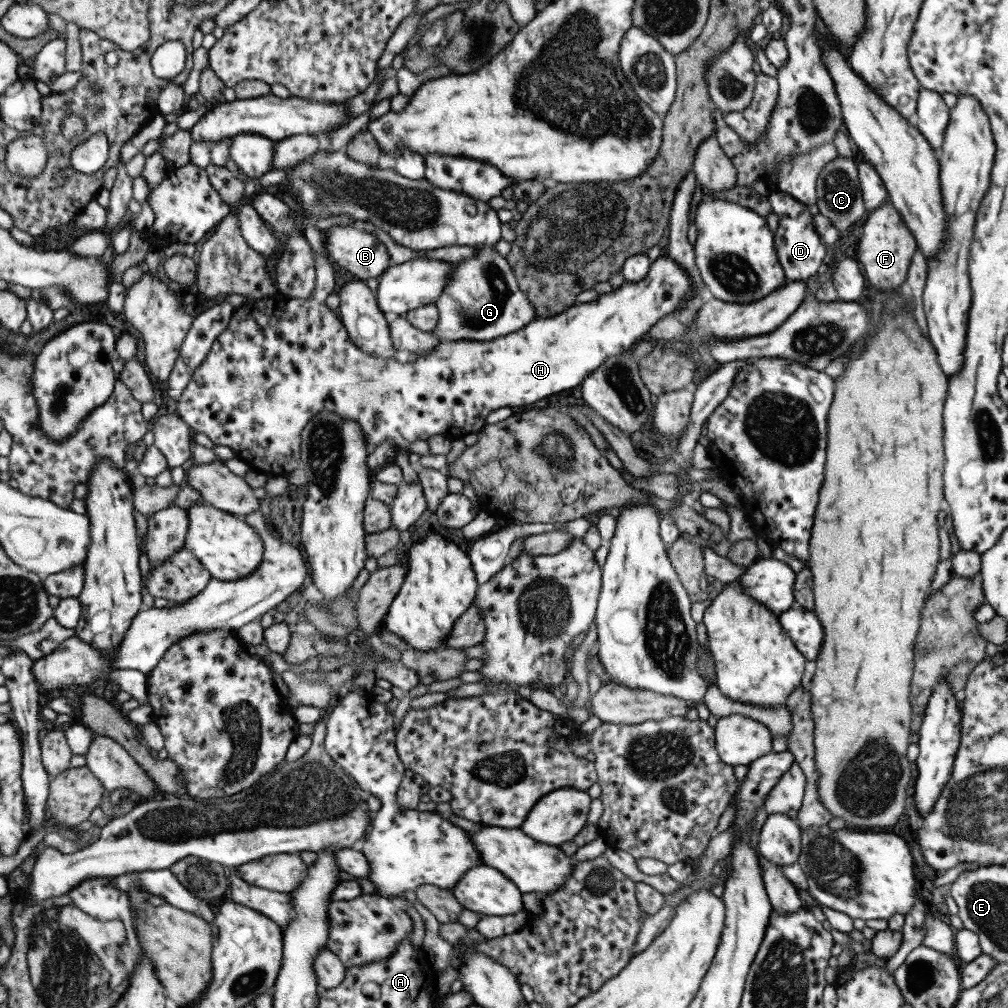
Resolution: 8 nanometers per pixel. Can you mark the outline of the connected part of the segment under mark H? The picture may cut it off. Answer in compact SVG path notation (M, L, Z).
M307 223L304 227L303 234L308 242L308 246L313 250L315 256L315 270L316 270L316 287L314 291L310 293L310 298L290 297L284 296L280 293L270 296L268 299L260 298L260 300L254 300L246 302L241 307L235 309L230 322L226 327L226 330L220 333L208 352L208 356L202 360L202 364L196 368L196 372L192 374L190 382L186 385L182 395L177 400L179 416L184 422L188 423L192 432L198 433L203 432L210 438L215 444L220 446L229 446L239 459L249 466L250 470L255 469L260 474L266 475L268 478L275 480L284 481L294 470L300 469L301 458L300 458L300 434L302 434L302 428L308 424L308 420L314 418L314 414L320 414L321 412L334 412L338 416L342 416L344 420L354 420L356 424L360 424L360 430L366 438L369 450L372 451L376 446L384 444L386 440L390 440L397 450L410 451L410 444L418 442L418 440L428 440L432 436L443 435L450 441L455 441L458 438L463 438L466 434L478 433L484 425L487 424L486 418L490 412L498 410L498 408L504 408L508 406L526 406L527 404L534 404L546 396L553 394L562 393L569 389L578 388L582 381L588 377L589 373L600 367L602 363L608 357L620 354L621 352L629 352L630 348L638 342L640 342L645 334L647 334L662 318L670 312L676 312L682 299L692 299L692 280L688 276L688 272L684 268L671 260L669 256L662 256L651 264L650 270L648 270L648 276L640 282L630 282L626 280L623 284L608 292L608 294L599 294L598 300L594 302L586 302L584 304L578 302L570 308L566 308L562 314L552 316L550 318L540 318L532 320L528 325L523 326L522 329L512 332L506 336L500 336L498 338L481 341L481 340L459 340L459 341L442 341L438 343L432 351L419 355L415 362L400 362L395 357L378 357L378 355L372 355L372 353L364 352L361 348L358 348L354 341L350 340L348 331L342 323L340 316L337 311L330 309L326 305L326 298L329 294L334 292L336 288L336 278L334 276L334 269L332 267L332 260L327 256L326 252L326 230L316 228L314 224Z

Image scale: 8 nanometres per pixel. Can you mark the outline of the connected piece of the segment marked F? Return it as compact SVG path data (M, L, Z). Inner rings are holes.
M887 201L884 202L884 206L874 208L874 212L867 214L861 223L864 232L856 244L858 245L858 260L864 268L866 280L882 293L903 287L917 244L900 213L892 203Z

